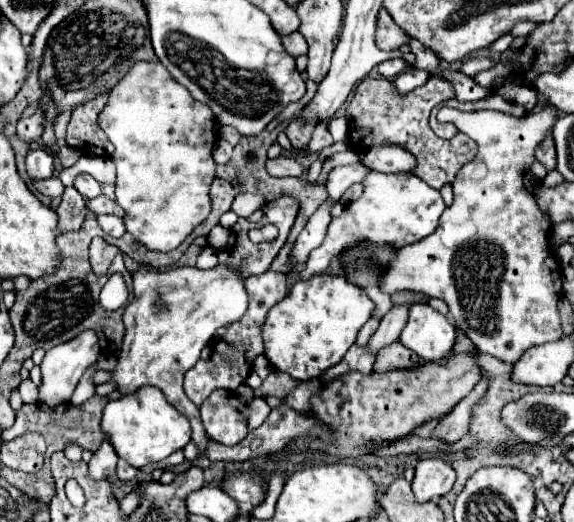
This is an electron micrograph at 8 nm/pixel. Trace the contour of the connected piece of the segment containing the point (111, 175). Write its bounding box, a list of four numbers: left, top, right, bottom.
[59,155,115,185]

